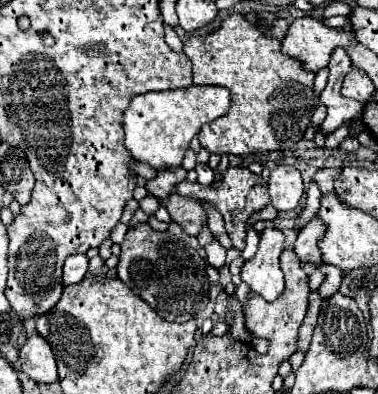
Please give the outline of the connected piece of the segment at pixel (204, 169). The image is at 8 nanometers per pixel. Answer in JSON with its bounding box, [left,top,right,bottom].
[195,164,213,186]

